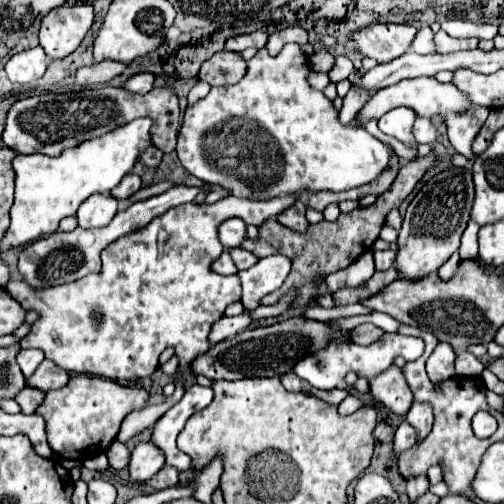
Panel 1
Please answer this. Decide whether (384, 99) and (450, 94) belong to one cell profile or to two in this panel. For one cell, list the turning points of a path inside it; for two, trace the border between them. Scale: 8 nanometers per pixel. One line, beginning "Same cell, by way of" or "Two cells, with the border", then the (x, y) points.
Same cell, by way of (417, 98)

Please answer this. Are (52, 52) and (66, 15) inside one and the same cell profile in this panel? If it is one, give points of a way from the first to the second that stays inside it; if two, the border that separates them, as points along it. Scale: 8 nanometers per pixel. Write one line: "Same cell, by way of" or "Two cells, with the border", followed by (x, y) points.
Same cell, by way of (49, 50), (66, 31)

